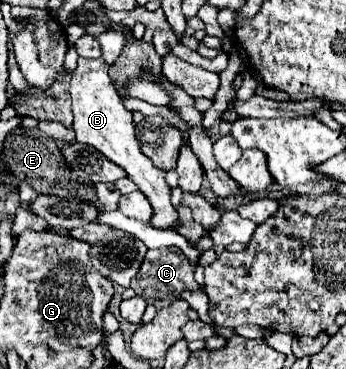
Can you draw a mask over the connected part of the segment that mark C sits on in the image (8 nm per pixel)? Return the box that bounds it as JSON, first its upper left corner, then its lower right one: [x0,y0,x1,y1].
[130,247,198,309]

